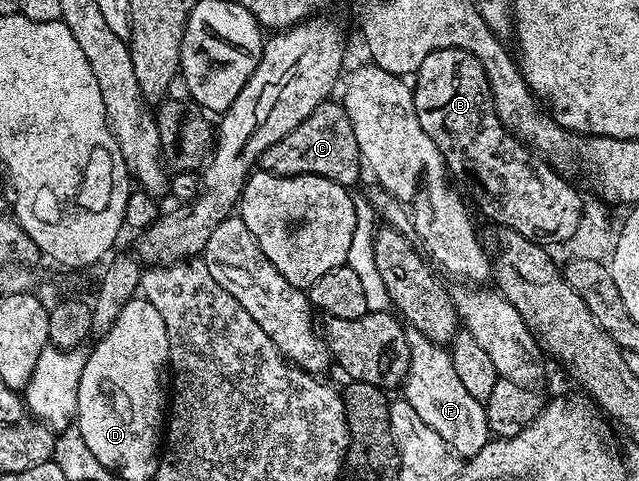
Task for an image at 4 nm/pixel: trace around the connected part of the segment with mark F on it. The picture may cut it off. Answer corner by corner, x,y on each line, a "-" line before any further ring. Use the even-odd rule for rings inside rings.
408,328
404,337
410,350
410,366
402,385
403,399
414,406
418,418
422,418
430,430
435,430
438,438
449,444
457,456
471,458
478,454
490,439
484,405
462,387
449,349
443,344
430,342
430,338
418,334
413,328

